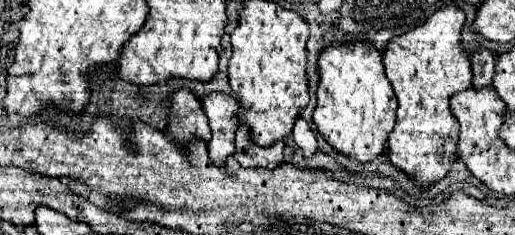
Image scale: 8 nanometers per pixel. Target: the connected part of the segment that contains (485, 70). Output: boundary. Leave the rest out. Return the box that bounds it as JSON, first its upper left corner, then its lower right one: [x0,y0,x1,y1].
[471,50,495,88]

